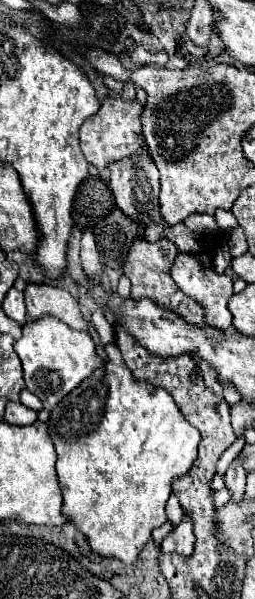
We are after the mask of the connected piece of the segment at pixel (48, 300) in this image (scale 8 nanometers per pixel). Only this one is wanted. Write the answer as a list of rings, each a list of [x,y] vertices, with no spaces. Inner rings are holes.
[[[30,283],[24,289],[26,297],[26,311],[36,321],[44,315],[52,315],[62,319],[68,327],[78,331],[88,331],[88,321],[80,313],[78,301],[62,287],[52,285],[34,285]]]

